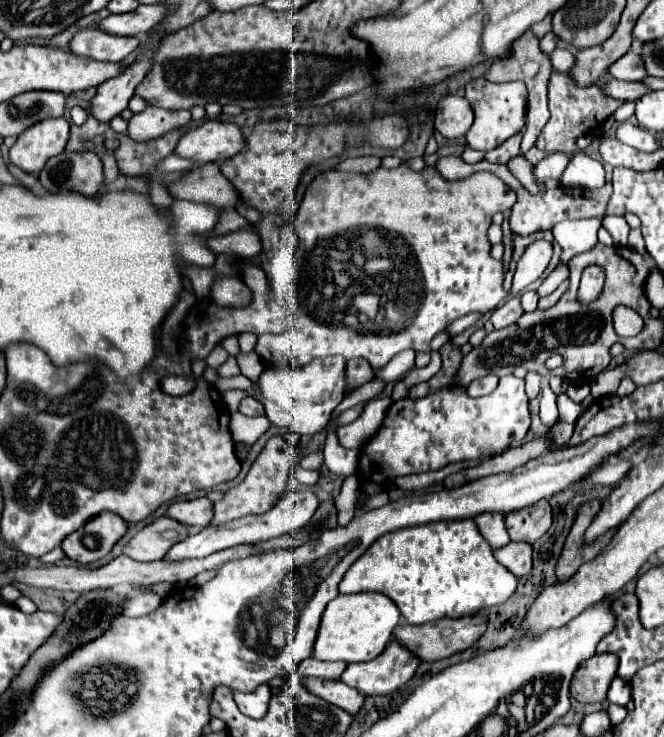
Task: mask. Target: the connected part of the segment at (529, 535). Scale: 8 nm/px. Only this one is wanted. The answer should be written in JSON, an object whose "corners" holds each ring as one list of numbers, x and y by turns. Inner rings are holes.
{"corners":[[546,499,506,515,506,529,512,541,534,543,550,529,550,525,552,525,552,507]]}

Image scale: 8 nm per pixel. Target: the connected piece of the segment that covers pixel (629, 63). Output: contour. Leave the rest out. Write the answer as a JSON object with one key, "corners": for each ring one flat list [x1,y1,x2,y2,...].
{"corners":[[628,51,608,67,608,75,612,79,622,79,622,81,642,81,646,77,646,71,640,55]]}

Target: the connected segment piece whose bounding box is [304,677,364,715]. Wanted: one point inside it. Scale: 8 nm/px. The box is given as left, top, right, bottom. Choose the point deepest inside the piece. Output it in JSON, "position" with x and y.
{"position":[346,698]}

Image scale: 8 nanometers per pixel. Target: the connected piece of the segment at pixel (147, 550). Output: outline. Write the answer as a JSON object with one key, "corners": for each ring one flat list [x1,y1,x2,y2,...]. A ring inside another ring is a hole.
{"corners":[[160,517,142,531,138,531,124,547,124,555,136,561,160,561,168,549,190,535,190,527,170,517]]}

